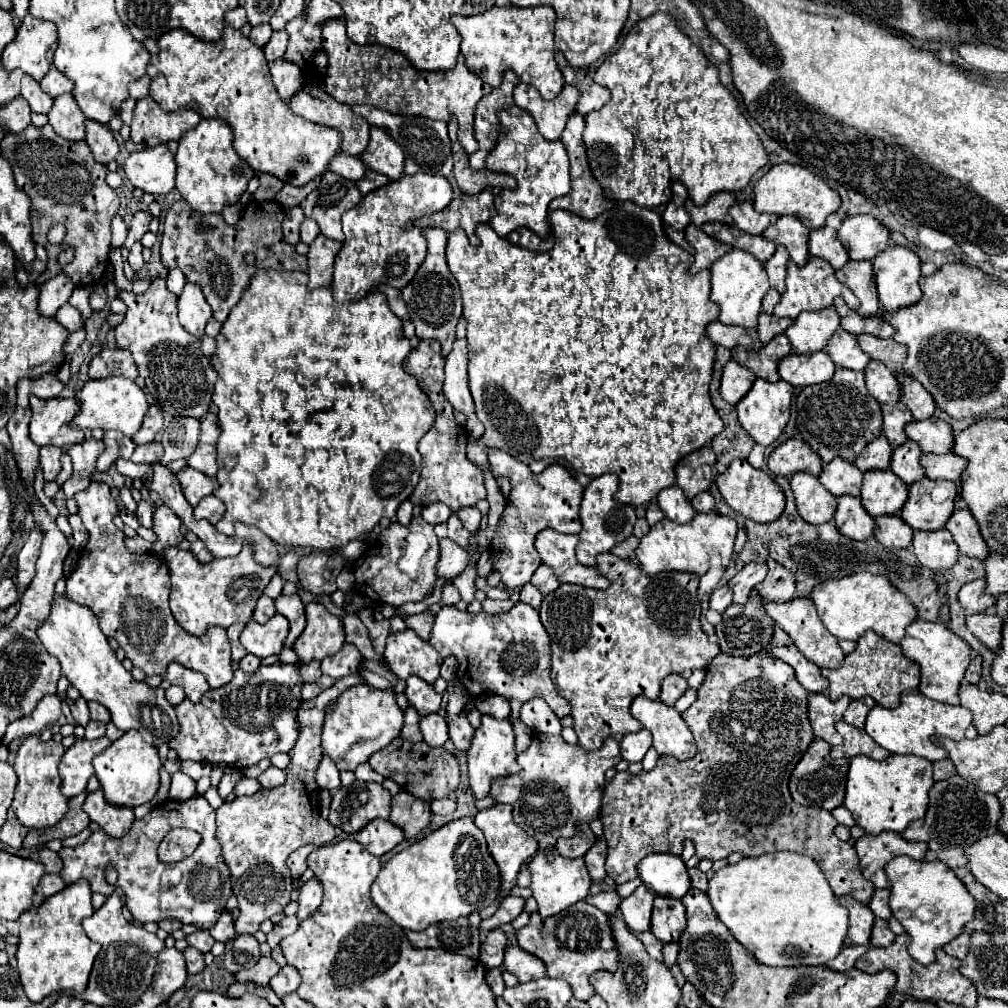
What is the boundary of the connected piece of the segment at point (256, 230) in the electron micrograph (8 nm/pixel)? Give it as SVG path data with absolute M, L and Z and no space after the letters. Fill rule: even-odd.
M181 199L169 209L165 217L161 263L167 269L181 269L189 283L199 285L213 309L213 317L223 323L245 293L249 279L255 275L255 269L307 271L307 259L299 255L293 245L285 243L281 223L283 207L277 201L251 201L237 225L225 225L221 215L197 213ZM199 227L203 227L203 231L199 231ZM247 253L257 257L257 265L249 267L245 263Z

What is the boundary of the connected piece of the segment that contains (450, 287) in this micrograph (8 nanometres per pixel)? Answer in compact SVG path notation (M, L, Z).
M423 229L423 237L427 239L427 257L417 269L415 277L401 289L401 295L405 299L409 317L415 325L417 337L419 339L437 339L441 343L443 355L451 351L451 345L455 341L455 325L461 319L461 295L459 295L459 285L453 273L447 267L445 261L445 245L447 245L447 233L441 229Z

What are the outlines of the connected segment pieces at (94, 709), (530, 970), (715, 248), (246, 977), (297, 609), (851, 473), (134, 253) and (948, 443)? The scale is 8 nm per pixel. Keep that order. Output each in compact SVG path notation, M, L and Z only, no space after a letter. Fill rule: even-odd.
M89 701L89 713L91 713L91 719L93 721L101 721L101 723L109 723L109 711L105 711L105 707L97 701Z
M507 947L505 949L503 969L513 973L521 983L527 983L527 981L533 981L533 979L541 979L541 977L547 975L545 965L541 963L541 959L521 951L519 947Z
M693 223L685 229L685 237L689 241L689 245L695 249L695 263L693 263L693 273L701 271L701 269L709 269L713 265L713 261L717 261L719 257L723 257L725 253L729 253L733 247L727 243L721 243L709 235L705 235L699 227L695 227Z
M261 957L257 961L255 967L247 969L247 971L239 971L235 977L241 983L257 983L257 985L267 985L271 981L271 977L275 977L279 973L279 965L273 961L273 957Z
M279 595L275 599L275 607L277 607L277 613L285 615L289 625L291 625L287 641L285 641L285 645L291 647L305 627L305 611L303 611L305 607L303 607L299 595Z
M833 459L833 463L823 467L819 481L835 497L841 497L841 495L859 497L861 485L863 485L863 473L853 463L845 463L843 459Z
M137 241L133 247L131 247L131 253L129 253L129 259L127 259L127 263L131 265L131 269L137 273L141 267L143 267L143 257L141 257L141 249L143 249L143 245Z
M937 417L925 421L911 421L905 427L905 433L921 447L923 453L949 453L953 447L951 425Z

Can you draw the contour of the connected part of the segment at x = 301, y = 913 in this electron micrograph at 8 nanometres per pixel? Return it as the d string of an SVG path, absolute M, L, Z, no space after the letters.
M311 877L311 879L301 887L301 893L299 893L299 899L297 899L299 909L297 909L297 913L295 913L297 919L303 921L303 919L307 919L309 915L313 915L313 913L319 909L321 899L323 899L323 887L321 887L321 883L319 883L315 877Z

